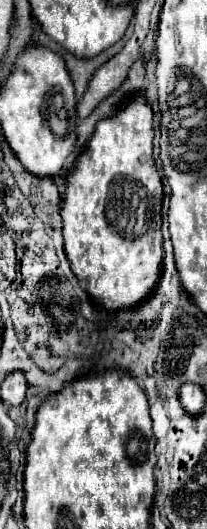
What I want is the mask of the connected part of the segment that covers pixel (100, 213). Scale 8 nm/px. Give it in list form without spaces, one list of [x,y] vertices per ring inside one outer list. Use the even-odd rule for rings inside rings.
[[[134,96],[128,104],[124,104],[114,116],[110,118],[104,118],[96,124],[94,128],[94,134],[86,146],[86,150],[78,156],[76,160],[76,166],[74,170],[66,176],[66,192],[64,192],[64,200],[62,200],[62,220],[64,220],[64,250],[66,250],[66,256],[72,264],[72,272],[74,276],[78,278],[80,282],[80,288],[86,290],[94,300],[102,302],[108,310],[118,310],[118,308],[130,308],[130,306],[136,306],[140,304],[142,300],[146,300],[158,278],[160,278],[160,266],[162,266],[162,256],[164,256],[164,250],[162,250],[162,232],[160,232],[160,226],[162,226],[162,182],[160,182],[160,176],[156,172],[156,164],[154,164],[154,158],[152,158],[152,140],[154,140],[154,130],[152,130],[152,108],[148,104],[148,100],[144,96]]]

